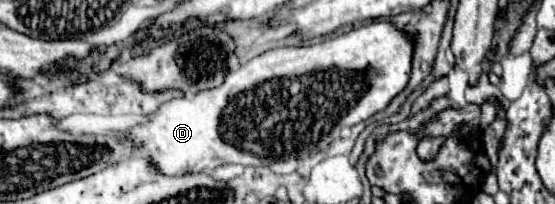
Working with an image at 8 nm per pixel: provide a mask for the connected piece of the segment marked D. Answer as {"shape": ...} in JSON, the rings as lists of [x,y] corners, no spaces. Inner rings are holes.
{"shape":[[[371,22],[369,26],[355,28],[313,46],[275,48],[249,60],[241,68],[227,72],[223,84],[217,88],[201,90],[193,98],[183,96],[161,104],[149,122],[133,126],[127,134],[123,134],[123,138],[147,152],[153,162],[153,170],[165,176],[209,172],[221,164],[267,166],[281,158],[305,156],[337,140],[341,128],[359,124],[383,110],[393,96],[407,86],[411,56],[411,38],[387,22]],[[287,82],[295,84],[291,92],[283,86]]]}

